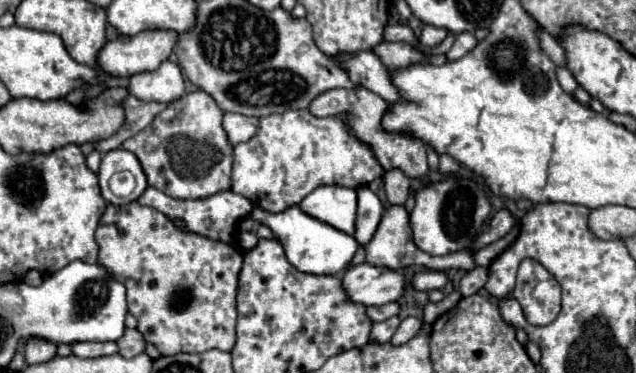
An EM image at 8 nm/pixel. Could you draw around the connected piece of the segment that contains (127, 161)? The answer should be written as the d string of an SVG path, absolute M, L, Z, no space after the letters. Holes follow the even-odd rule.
M126 149L108 151L108 153L102 157L100 171L98 171L98 181L100 181L100 193L102 193L102 197L104 197L108 203L112 203L112 205L126 205L126 203L138 199L138 197L144 193L144 189L148 187L146 175L144 175L144 171L142 171L136 155L130 153L130 151L126 151ZM118 171L130 171L130 173L134 175L134 179L136 179L136 189L132 191L132 195L130 195L128 199L116 197L116 195L110 191L110 187L108 187L110 177L112 177L114 173L118 173Z

